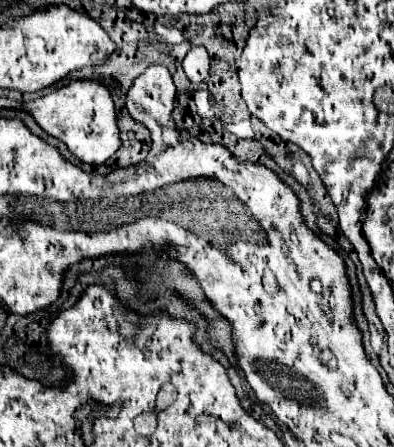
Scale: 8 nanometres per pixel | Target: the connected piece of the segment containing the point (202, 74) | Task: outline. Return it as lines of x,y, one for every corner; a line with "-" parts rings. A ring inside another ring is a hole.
204,46
192,48
192,50
186,54
182,66
184,66
184,72
186,72
186,76
190,78
190,82
194,82
194,84
204,82
206,76
208,76
208,66
210,66
210,58
208,58
206,48
204,48

